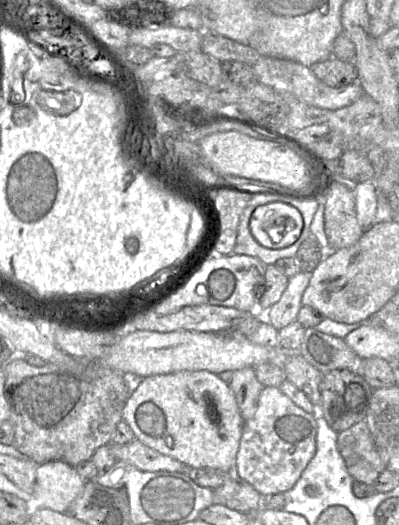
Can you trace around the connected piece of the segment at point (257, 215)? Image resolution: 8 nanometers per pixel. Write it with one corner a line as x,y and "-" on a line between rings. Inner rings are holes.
272,202
256,207
249,219
255,241
268,249
281,249
295,243
303,228
301,213
293,206

